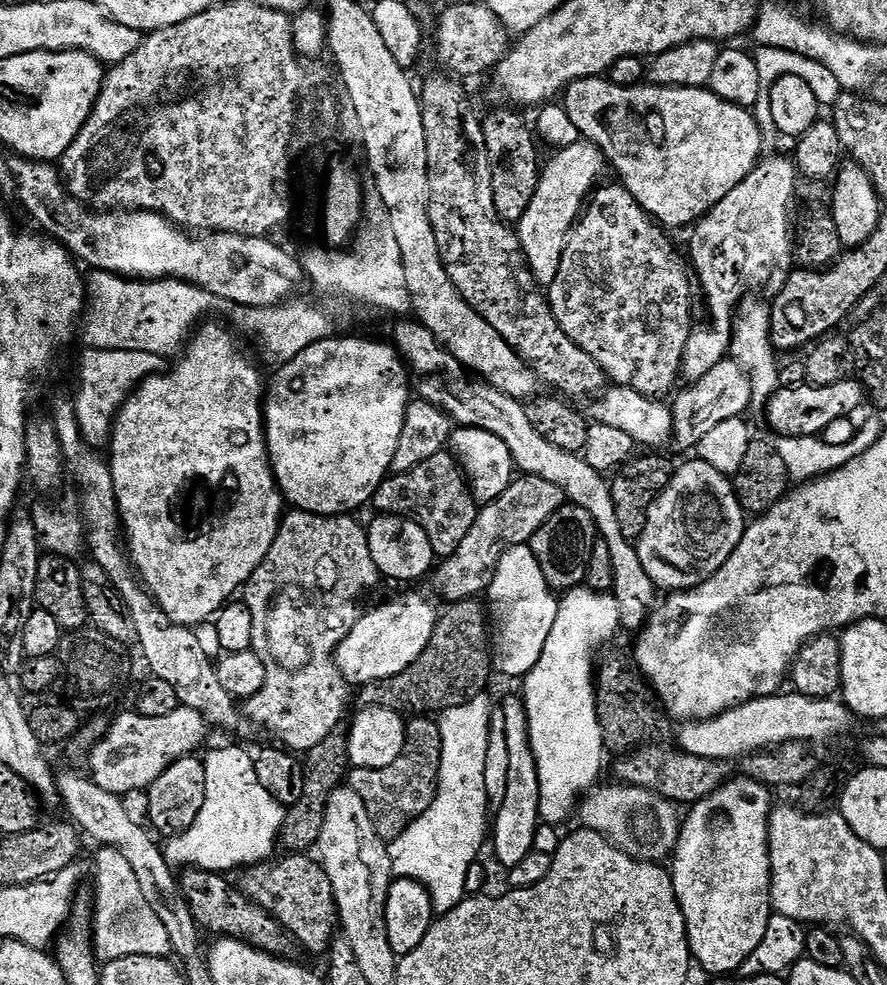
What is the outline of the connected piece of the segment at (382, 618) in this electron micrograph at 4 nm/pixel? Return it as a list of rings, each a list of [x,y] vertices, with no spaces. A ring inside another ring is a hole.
[[[412,592],[389,604],[380,604],[361,615],[359,622],[336,647],[336,668],[350,686],[376,684],[379,680],[402,674],[420,657],[436,629],[438,608],[424,596]]]

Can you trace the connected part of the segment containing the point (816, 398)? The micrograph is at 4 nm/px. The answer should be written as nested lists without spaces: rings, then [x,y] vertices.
[[[853,378],[834,382],[834,386],[818,386],[804,383],[795,388],[779,387],[768,399],[766,415],[768,424],[776,431],[777,437],[782,436],[815,436],[819,437],[830,426],[830,422],[849,419],[866,400],[866,389],[859,379]]]

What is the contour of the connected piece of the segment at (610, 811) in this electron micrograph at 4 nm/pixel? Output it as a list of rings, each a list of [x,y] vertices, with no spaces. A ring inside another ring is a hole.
[[[612,782],[609,788],[597,787],[578,804],[583,827],[602,834],[618,850],[645,862],[664,862],[675,853],[682,823],[681,813],[676,812],[677,805],[651,788],[636,788],[623,782]]]

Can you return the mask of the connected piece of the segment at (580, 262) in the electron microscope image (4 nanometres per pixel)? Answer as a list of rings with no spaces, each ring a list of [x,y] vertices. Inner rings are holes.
[[[619,182],[606,184],[597,187],[592,192],[580,219],[577,220],[572,232],[568,235],[568,241],[562,254],[562,262],[558,266],[558,274],[546,288],[548,305],[552,307],[554,318],[558,318],[562,330],[566,330],[568,337],[578,346],[582,346],[582,350],[586,350],[586,354],[590,354],[594,358],[594,362],[598,362],[598,366],[602,366],[602,370],[608,375],[608,379],[613,385],[621,388],[633,388],[643,396],[664,398],[667,397],[668,391],[671,393],[677,387],[676,379],[678,381],[681,379],[686,342],[694,331],[694,323],[692,324],[692,288],[688,285],[687,274],[684,273],[686,260],[685,257],[683,260],[676,253],[675,246],[668,241],[669,233],[637,204],[635,198],[624,189],[623,184]]]

